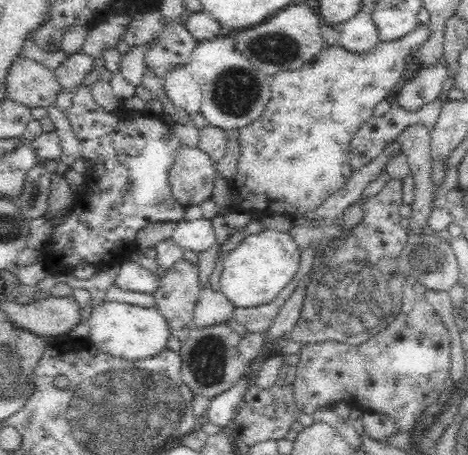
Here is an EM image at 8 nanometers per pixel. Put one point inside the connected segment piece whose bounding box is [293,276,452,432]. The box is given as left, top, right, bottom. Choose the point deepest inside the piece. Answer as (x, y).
(401, 370)

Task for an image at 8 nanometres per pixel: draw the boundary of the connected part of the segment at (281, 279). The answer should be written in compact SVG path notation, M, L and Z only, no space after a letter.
M264 228L244 237L238 248L225 255L219 279L221 291L234 306L248 308L266 304L294 278L300 261L301 250L289 233Z

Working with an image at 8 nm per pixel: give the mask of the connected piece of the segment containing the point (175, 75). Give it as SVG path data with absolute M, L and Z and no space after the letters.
M186 66L172 68L166 76L162 77L164 77L166 95L175 106L182 108L188 114L199 113L203 92Z

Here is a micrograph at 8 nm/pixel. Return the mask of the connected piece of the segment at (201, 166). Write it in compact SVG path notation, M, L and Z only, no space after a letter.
M180 145L169 171L170 190L178 203L200 205L211 198L217 175L216 165L212 163L210 155L200 148Z

